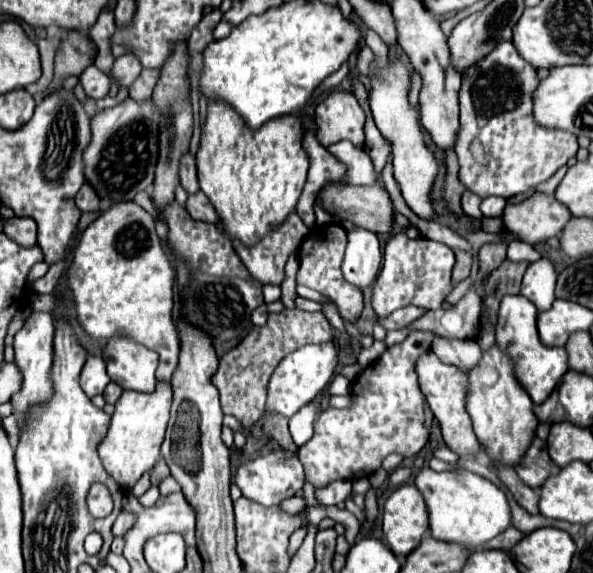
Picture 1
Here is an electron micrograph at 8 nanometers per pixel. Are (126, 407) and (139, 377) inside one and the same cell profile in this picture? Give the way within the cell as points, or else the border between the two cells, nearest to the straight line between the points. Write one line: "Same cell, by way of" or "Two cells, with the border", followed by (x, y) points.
Two cells, with the border (124, 391), (134, 390), (135, 392), (152, 394), (153, 392), (155, 392), (158, 382)

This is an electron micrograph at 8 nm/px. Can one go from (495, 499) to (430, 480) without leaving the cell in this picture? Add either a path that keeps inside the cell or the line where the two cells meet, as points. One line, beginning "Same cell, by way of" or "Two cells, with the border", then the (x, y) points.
Same cell, by way of (481, 502)

